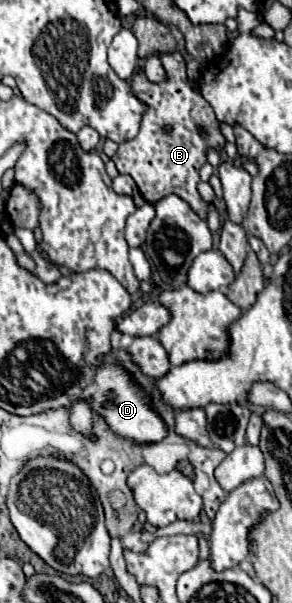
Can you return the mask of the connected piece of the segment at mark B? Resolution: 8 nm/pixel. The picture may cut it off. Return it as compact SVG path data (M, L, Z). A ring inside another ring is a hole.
M172 52L172 58L168 54L160 54L160 62L164 62L166 80L164 82L150 82L146 78L144 70L138 70L136 76L132 76L132 92L140 96L148 104L148 112L144 114L142 128L134 140L128 140L120 144L118 152L114 154L114 164L120 174L130 174L134 182L140 188L140 194L146 198L146 202L154 204L168 194L180 196L202 220L208 218L208 202L202 200L198 194L198 182L200 182L200 166L206 164L206 150L222 150L226 146L226 140L220 132L220 122L216 120L210 104L202 98L198 88L194 88L186 76L186 62L180 52ZM172 124L172 132L166 134L164 126ZM198 126L206 126L208 136L200 136Z

